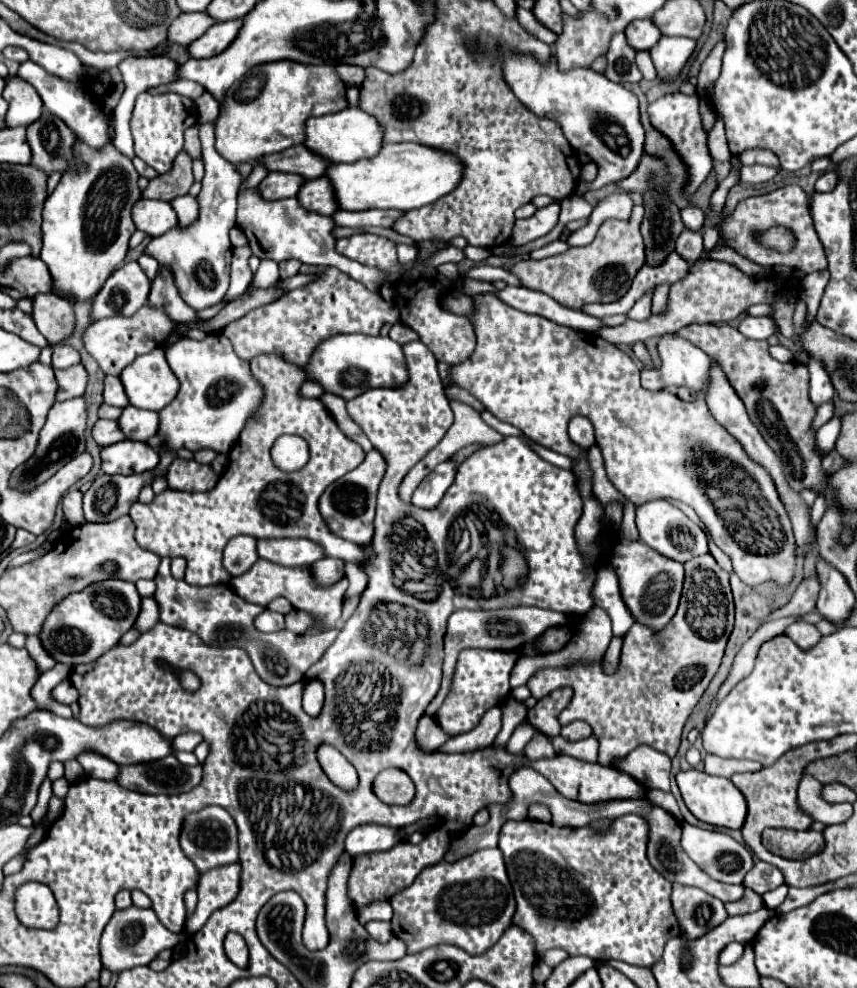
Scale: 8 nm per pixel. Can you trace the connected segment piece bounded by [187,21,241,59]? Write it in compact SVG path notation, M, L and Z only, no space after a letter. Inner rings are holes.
M225 21L211 25L199 39L187 47L187 55L193 59L205 59L219 55L235 37L241 27L241 21Z

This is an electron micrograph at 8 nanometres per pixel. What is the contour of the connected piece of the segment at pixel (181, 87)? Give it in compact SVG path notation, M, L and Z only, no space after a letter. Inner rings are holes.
M177 80L170 84L160 85L158 87L151 88L149 89L149 92L154 94L174 92L182 96L189 97L192 100L196 100L205 92L205 89L203 86L193 81Z

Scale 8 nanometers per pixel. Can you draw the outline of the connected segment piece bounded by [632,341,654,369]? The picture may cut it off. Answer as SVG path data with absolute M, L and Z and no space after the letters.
M637 341L637 343L635 343L633 345L632 349L633 349L636 357L643 364L644 368L646 368L646 369L653 369L654 368L650 354L649 354L649 352L643 342Z

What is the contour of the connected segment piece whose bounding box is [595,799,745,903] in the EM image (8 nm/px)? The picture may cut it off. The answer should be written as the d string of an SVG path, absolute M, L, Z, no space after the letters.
M637 799L637 801L609 801L609 803L595 803L595 807L599 807L601 811L611 813L611 817L617 815L627 815L627 813L637 813L639 817L647 819L649 825L649 841L647 841L647 859L653 865L655 871L659 871L665 879L681 883L681 885L693 885L693 887L701 887L703 891L707 891L709 895L721 899L723 903L727 901L737 901L745 895L743 885L727 885L727 883L717 883L715 879L711 879L707 873L703 873L689 857L687 853L681 849L679 839L681 839L681 823L667 813L665 809L661 809L659 805L651 803L649 799Z

